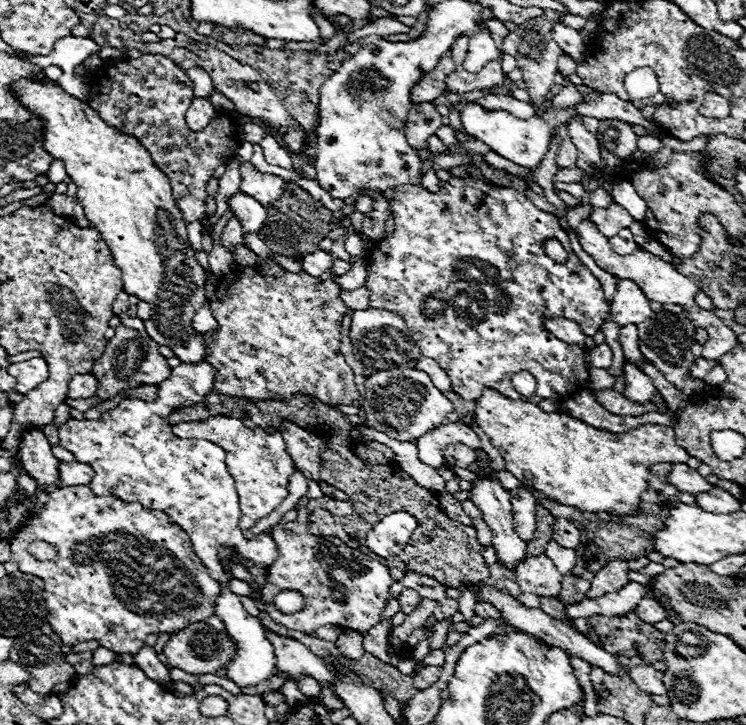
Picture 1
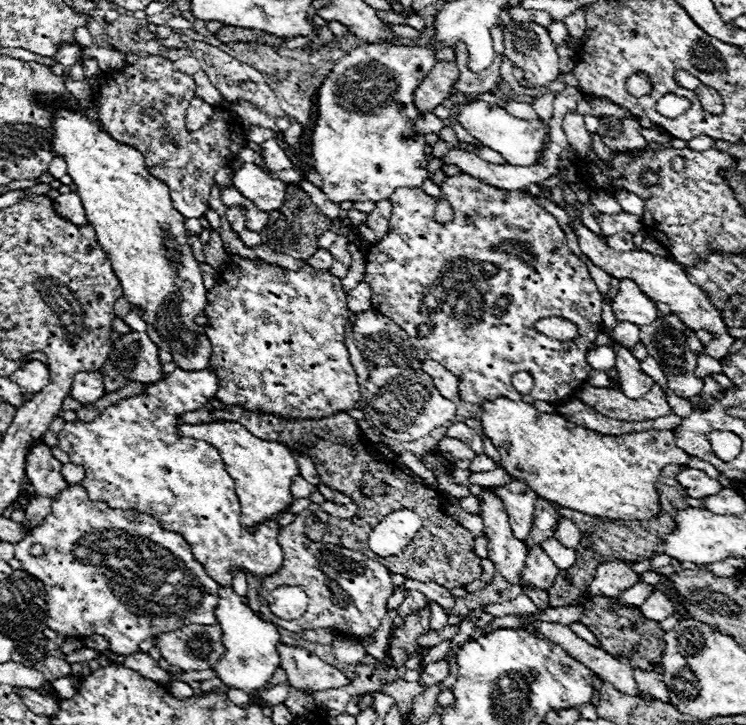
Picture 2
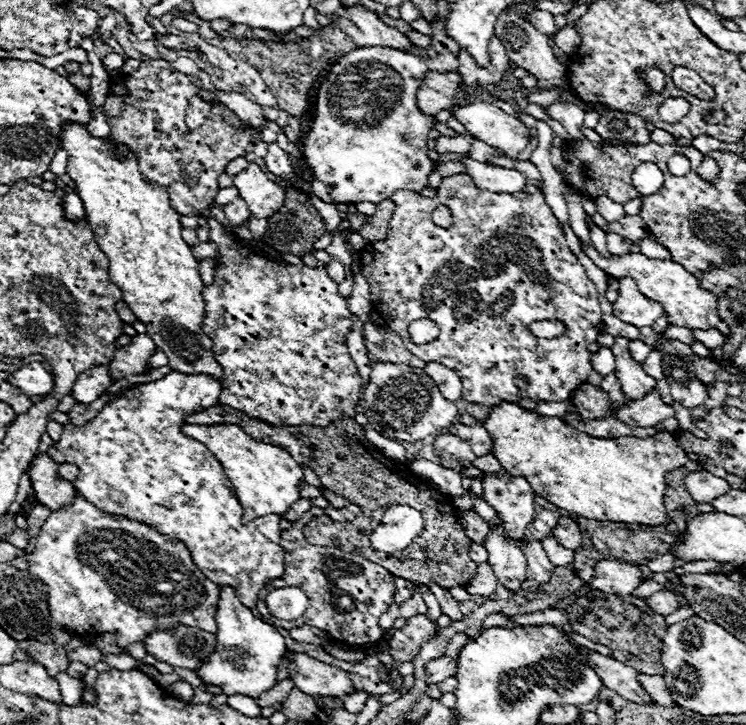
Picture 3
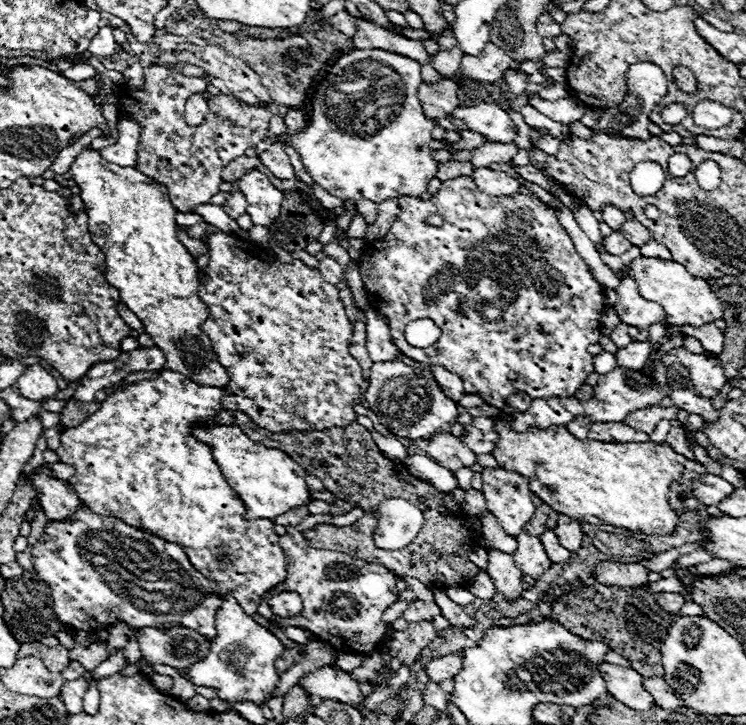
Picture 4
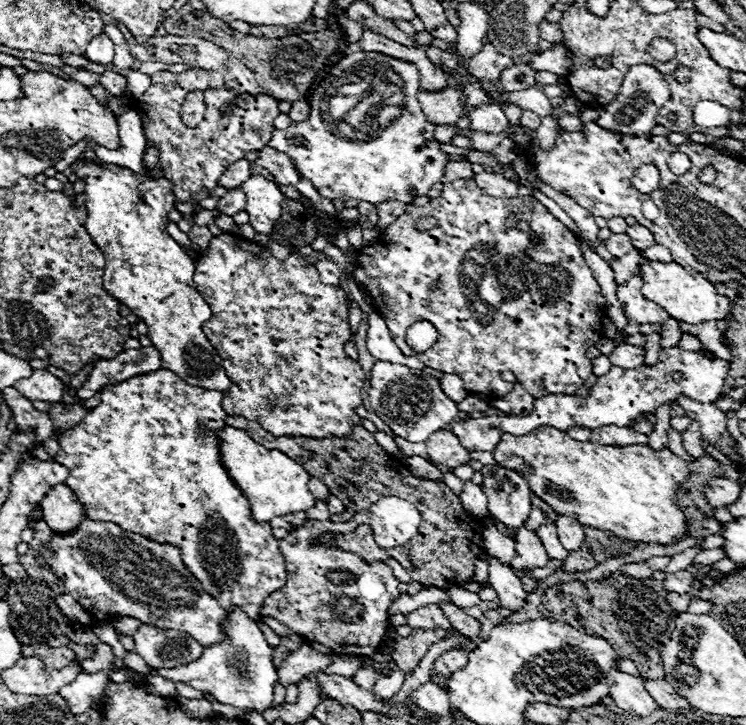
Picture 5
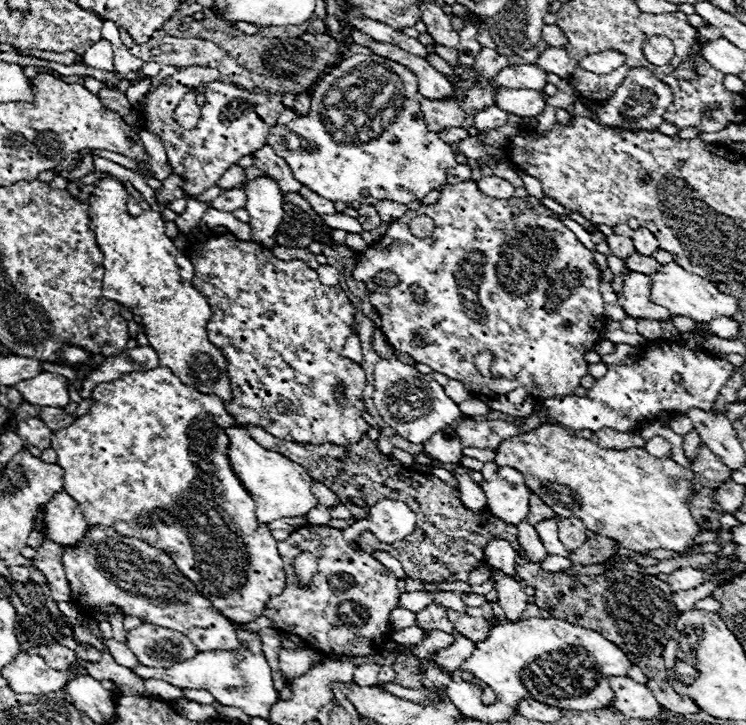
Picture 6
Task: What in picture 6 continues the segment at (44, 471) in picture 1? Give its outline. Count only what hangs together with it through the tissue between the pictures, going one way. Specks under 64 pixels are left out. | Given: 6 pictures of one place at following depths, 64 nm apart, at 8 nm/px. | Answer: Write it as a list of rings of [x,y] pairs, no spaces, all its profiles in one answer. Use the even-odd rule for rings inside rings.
[[[66,492],[56,494],[44,506],[44,522],[46,522],[46,536],[60,546],[74,546],[88,532],[88,524],[76,500],[72,500]]]

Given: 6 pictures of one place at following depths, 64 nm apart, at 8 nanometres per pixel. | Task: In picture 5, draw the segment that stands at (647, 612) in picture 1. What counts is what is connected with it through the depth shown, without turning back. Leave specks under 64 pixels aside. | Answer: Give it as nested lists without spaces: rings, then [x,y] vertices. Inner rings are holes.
[[[668,594],[668,602],[676,612],[686,612],[692,598],[688,594]]]

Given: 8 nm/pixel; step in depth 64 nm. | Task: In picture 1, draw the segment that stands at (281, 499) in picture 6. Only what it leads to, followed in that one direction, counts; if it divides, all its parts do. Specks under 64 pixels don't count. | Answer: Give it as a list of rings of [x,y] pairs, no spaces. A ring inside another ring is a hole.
[[[214,416],[202,422],[182,422],[176,424],[172,432],[180,438],[212,440],[214,444],[220,444],[220,448],[224,448],[228,472],[236,482],[236,490],[240,496],[240,528],[252,528],[260,518],[266,518],[288,496],[288,480],[294,474],[296,466],[286,452],[282,434],[266,434],[260,428],[250,430],[240,420],[228,416]]]

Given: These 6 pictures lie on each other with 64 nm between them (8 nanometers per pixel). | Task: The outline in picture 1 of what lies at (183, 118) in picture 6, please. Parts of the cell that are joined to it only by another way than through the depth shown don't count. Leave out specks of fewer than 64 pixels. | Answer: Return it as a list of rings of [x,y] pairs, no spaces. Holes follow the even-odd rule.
[[[194,98],[188,112],[186,112],[186,124],[194,132],[198,132],[204,126],[208,126],[214,116],[216,116],[216,108],[212,106],[212,102],[208,102],[204,98]]]

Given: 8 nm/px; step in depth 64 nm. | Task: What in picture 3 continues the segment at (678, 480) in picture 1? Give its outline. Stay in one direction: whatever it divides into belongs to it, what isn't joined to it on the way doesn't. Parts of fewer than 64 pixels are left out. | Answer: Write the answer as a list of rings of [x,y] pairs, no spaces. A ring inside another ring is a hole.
[[[704,470],[686,474],[684,484],[686,484],[686,490],[690,492],[690,496],[696,502],[704,502],[704,504],[710,504],[712,500],[724,496],[724,492],[730,490],[730,484],[724,478],[712,476],[710,472],[704,472]]]

